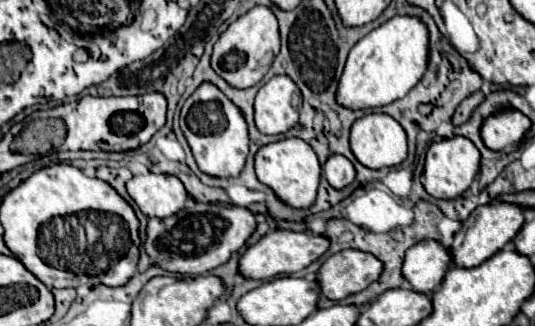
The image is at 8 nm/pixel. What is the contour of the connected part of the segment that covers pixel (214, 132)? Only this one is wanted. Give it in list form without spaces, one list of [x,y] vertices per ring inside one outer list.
[[[203,83],[181,109],[181,129],[201,171],[213,177],[237,177],[249,153],[247,121],[243,111],[213,83]]]

